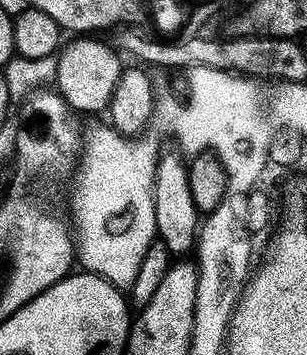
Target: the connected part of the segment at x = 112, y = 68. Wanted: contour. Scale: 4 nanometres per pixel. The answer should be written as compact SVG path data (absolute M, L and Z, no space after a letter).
M73 36L64 43L55 55L57 83L55 89L70 110L81 114L97 114L108 111L111 92L123 69L118 51L112 45L100 42L97 36Z

